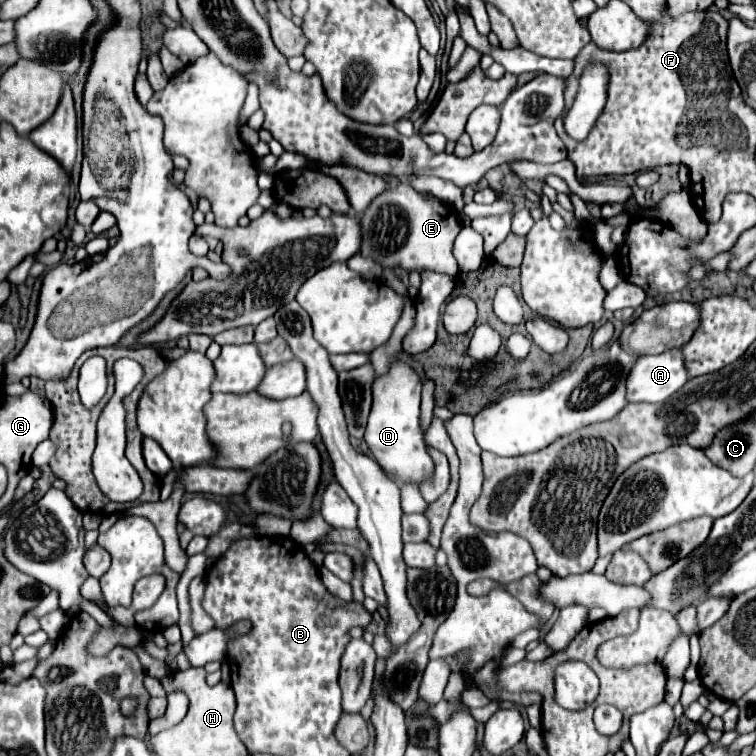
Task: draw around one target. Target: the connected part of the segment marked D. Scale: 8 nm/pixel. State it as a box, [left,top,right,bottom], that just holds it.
[365,361,433,483]

